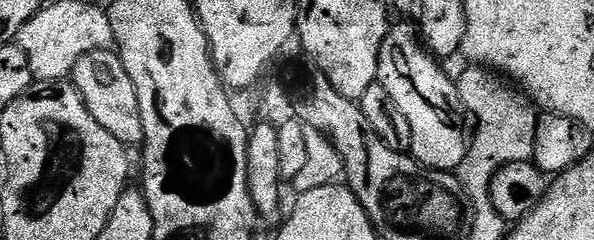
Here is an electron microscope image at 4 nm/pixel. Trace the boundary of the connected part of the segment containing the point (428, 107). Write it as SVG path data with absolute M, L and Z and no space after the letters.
M399 22L390 27L380 48L377 82L390 93L411 124L410 155L428 170L450 173L456 171L466 158L475 126L470 111L462 102L456 81L439 65L420 42L416 29L410 23Z

